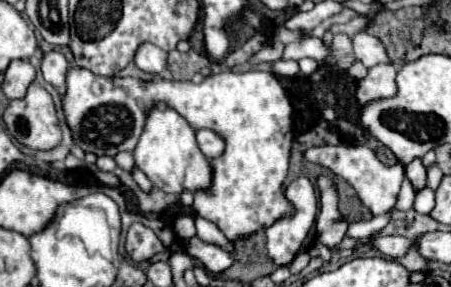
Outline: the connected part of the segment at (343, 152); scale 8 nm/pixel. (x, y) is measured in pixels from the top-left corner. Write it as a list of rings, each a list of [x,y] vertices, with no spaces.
[[[345,144],[309,148],[305,152],[305,158],[309,162],[315,162],[315,164],[321,164],[321,166],[329,168],[333,174],[341,176],[343,180],[351,184],[355,188],[359,200],[371,210],[373,216],[393,210],[399,188],[401,188],[401,182],[405,178],[405,176],[401,176],[401,164],[387,166],[375,156],[375,152],[371,148],[367,148],[367,146],[345,146]]]

